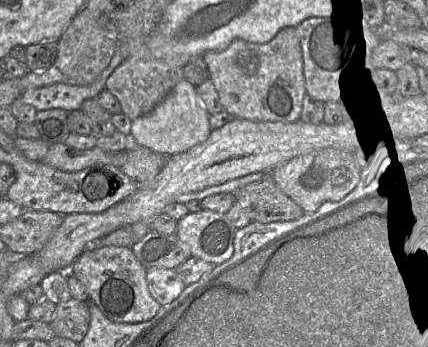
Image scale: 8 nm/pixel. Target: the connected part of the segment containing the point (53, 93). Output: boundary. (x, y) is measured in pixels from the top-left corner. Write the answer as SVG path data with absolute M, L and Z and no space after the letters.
M105 70L91 84L86 86L56 83L40 88L24 90L20 99L26 104L34 106L38 111L47 109L64 109L67 112L79 110L87 99L96 98L104 89L109 75L104 75Z

